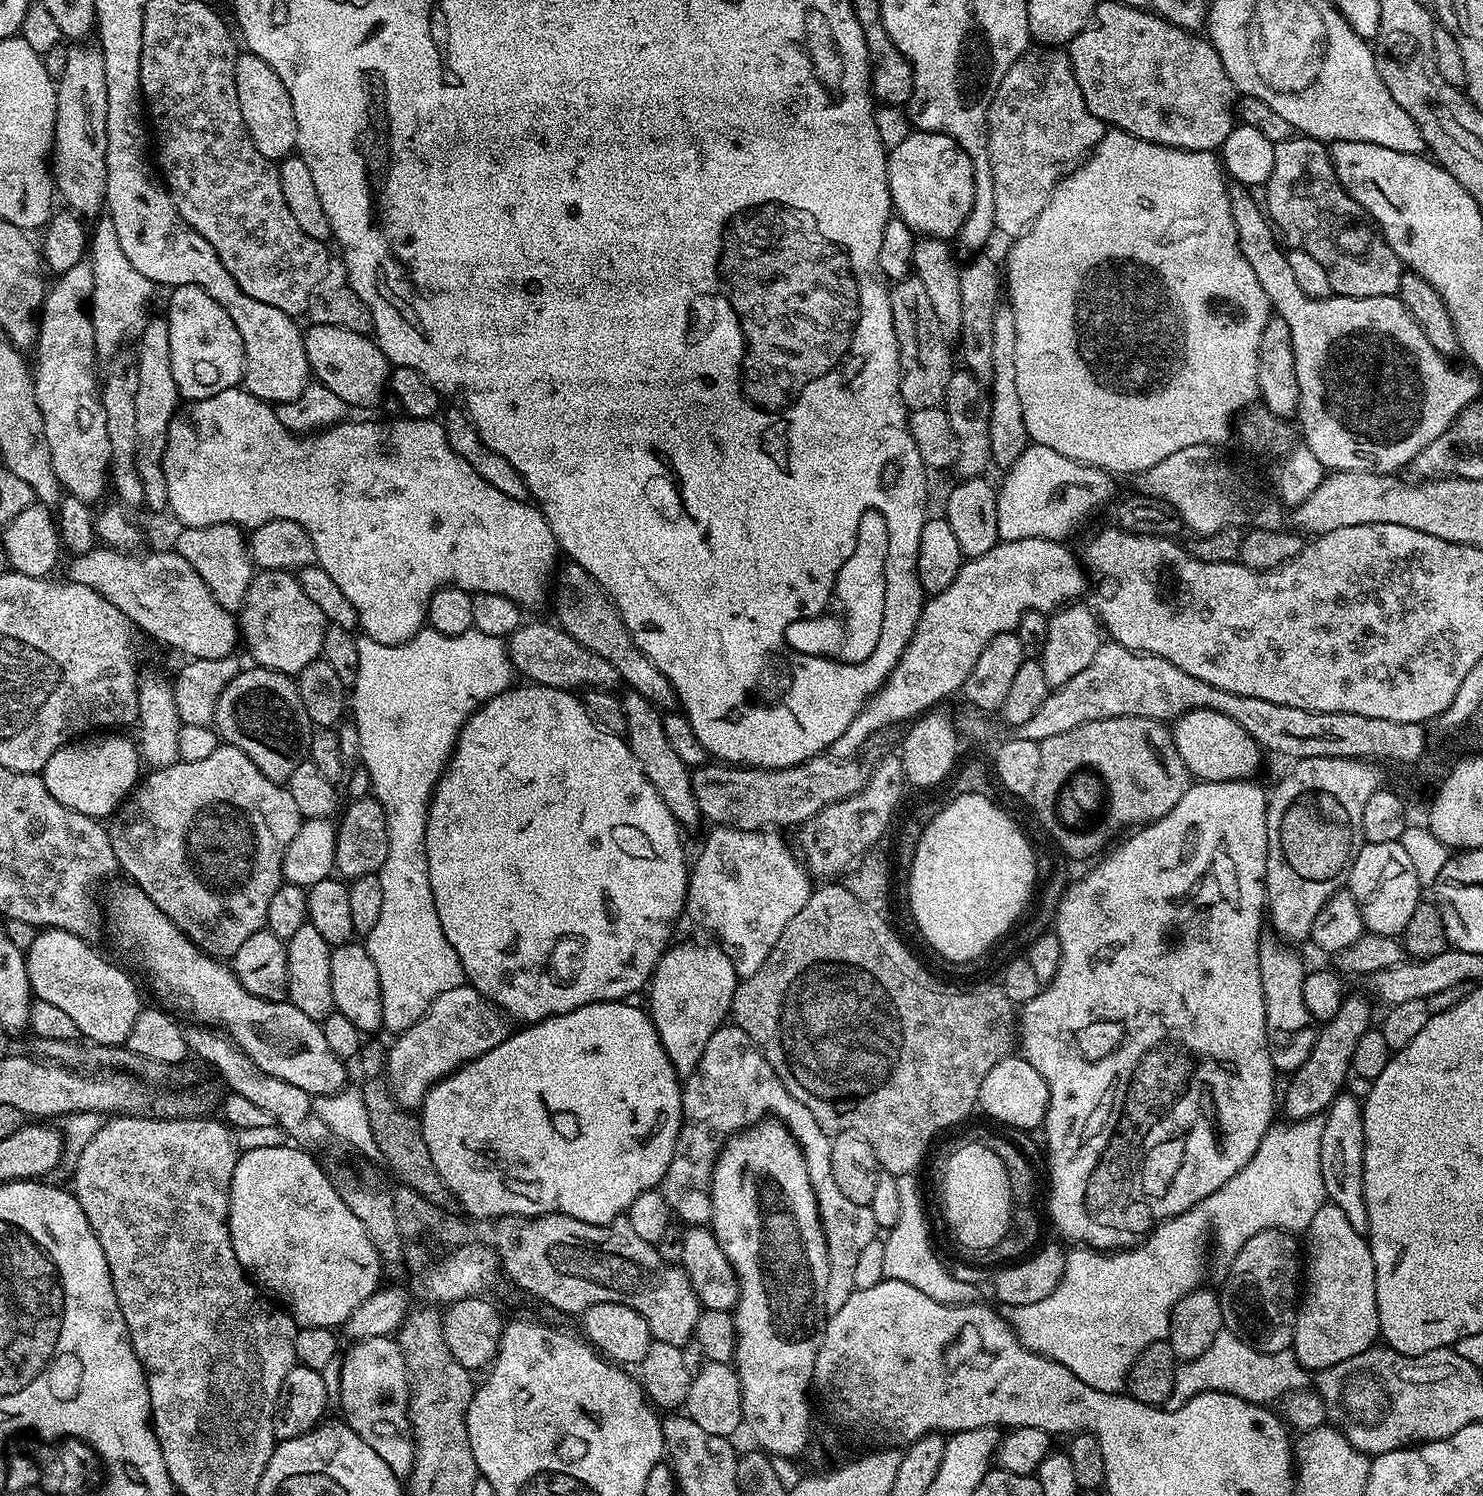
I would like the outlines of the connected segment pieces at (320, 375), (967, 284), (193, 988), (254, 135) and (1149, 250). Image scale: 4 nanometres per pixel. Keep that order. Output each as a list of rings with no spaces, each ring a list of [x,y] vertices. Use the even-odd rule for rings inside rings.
[[[312,324],[309,329],[304,332],[304,345],[311,375],[353,409],[379,405],[390,384],[390,365],[375,339],[363,332],[325,324]]]
[[[980,254],[967,265],[966,263],[960,269],[960,281],[962,282],[962,326],[960,327],[960,334],[958,343],[960,343],[960,352],[958,348],[958,356],[964,359],[963,367],[972,373],[973,378],[978,383],[988,386],[991,385],[992,375],[994,374],[994,314],[998,301],[996,301],[996,291],[1001,291],[1002,288],[1002,272],[996,269],[996,264],[990,257],[984,256],[988,254]]]
[[[124,882],[124,885],[117,890],[112,898],[112,930],[128,949],[136,952],[137,958],[140,959],[141,966],[148,971],[149,982],[152,983],[153,988],[162,999],[169,1000],[170,1003],[176,1004],[180,1009],[189,1012],[189,1014],[196,1019],[193,1021],[199,1022],[201,1025],[219,1025],[223,1031],[227,1032],[228,1035],[232,1037],[233,1042],[235,1042],[255,1064],[262,1066],[262,1070],[266,1070],[266,1074],[274,1074],[274,1078],[282,1078],[282,1082],[290,1082],[290,1086],[298,1086],[298,1090],[306,1090],[313,1098],[317,1096],[332,1096],[339,1088],[345,1087],[347,1080],[344,1079],[348,1076],[347,1070],[344,1069],[347,1068],[345,1061],[338,1059],[330,1050],[330,1046],[326,1043],[326,1034],[324,1033],[323,1027],[321,1027],[317,1021],[306,1018],[306,1014],[302,1014],[302,1010],[298,1010],[298,1006],[294,1006],[287,999],[267,1000],[266,998],[258,998],[254,994],[250,994],[238,982],[238,978],[227,963],[221,962],[215,956],[208,956],[205,954],[185,932],[178,930],[178,926],[174,926],[174,922],[170,922],[170,918],[166,918],[166,914],[164,914],[158,906],[154,906],[154,902],[150,902],[150,898],[143,890],[136,887],[136,885],[131,882]]]
[[[241,51],[234,66],[234,86],[238,86],[238,110],[242,110],[242,122],[258,150],[268,160],[279,162],[293,155],[296,146],[294,106],[290,106],[290,94],[282,86],[282,78],[258,58],[258,54]]]
[[[1109,127],[1087,159],[1056,185],[1042,214],[1038,214],[1028,231],[1013,243],[1016,245],[1008,252],[1006,292],[1008,288],[1007,303],[1018,330],[1018,398],[1022,400],[1022,418],[1031,443],[1048,446],[1068,459],[1103,468],[1111,474],[1139,474],[1188,446],[1219,446],[1228,431],[1231,428],[1233,431],[1237,417],[1257,399],[1258,342],[1262,342],[1262,330],[1266,330],[1270,305],[1266,290],[1262,290],[1258,278],[1254,278],[1254,270],[1250,270],[1250,262],[1242,258],[1230,214],[1229,185],[1224,180],[1226,176],[1216,152],[1167,148]]]

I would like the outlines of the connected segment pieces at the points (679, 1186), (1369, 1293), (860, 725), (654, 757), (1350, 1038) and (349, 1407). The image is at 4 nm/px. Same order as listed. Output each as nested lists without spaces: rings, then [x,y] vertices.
[[[723,1024],[718,1031],[715,1031],[711,1035],[710,1041],[706,1042],[706,1048],[702,1050],[702,1058],[698,1062],[696,1069],[690,1073],[683,1081],[682,1091],[680,1093],[682,1098],[682,1114],[684,1115],[680,1119],[680,1133],[676,1139],[676,1145],[674,1146],[674,1154],[670,1158],[670,1166],[666,1170],[664,1179],[660,1181],[658,1185],[658,1191],[660,1191],[666,1198],[666,1202],[672,1208],[673,1213],[677,1217],[680,1216],[685,1221],[683,1222],[688,1226],[704,1226],[711,1221],[712,1218],[712,1193],[710,1191],[710,1185],[712,1183],[712,1171],[716,1165],[716,1159],[718,1154],[723,1150],[725,1142],[730,1139],[731,1136],[735,1136],[738,1132],[743,1132],[745,1128],[751,1128],[754,1124],[759,1124],[761,1120],[772,1117],[775,1118],[788,1127],[788,1131],[792,1133],[792,1137],[800,1143],[800,1149],[804,1152],[804,1161],[806,1162],[806,1170],[810,1174],[810,1182],[812,1183],[812,1189],[816,1195],[816,1205],[818,1206],[818,1214],[820,1215],[820,1225],[824,1227],[824,1238],[826,1240],[826,1250],[828,1251],[828,1265],[830,1266],[830,1274],[826,1278],[826,1290],[824,1291],[824,1314],[825,1317],[838,1314],[838,1310],[842,1310],[842,1305],[846,1303],[846,1298],[850,1298],[850,1294],[855,1292],[858,1287],[858,1281],[856,1281],[856,1271],[860,1268],[860,1259],[864,1256],[864,1251],[872,1244],[872,1239],[878,1235],[878,1229],[874,1222],[874,1214],[871,1207],[866,1204],[859,1204],[858,1202],[850,1202],[850,1198],[846,1198],[846,1194],[842,1194],[842,1190],[838,1190],[838,1182],[834,1182],[834,1170],[830,1166],[830,1150],[832,1149],[832,1141],[829,1133],[822,1130],[822,1126],[818,1126],[818,1122],[814,1118],[814,1114],[810,1114],[810,1110],[806,1110],[806,1106],[802,1106],[802,1102],[798,1102],[798,1098],[794,1098],[794,1094],[790,1094],[790,1090],[786,1090],[786,1086],[782,1086],[782,1082],[778,1078],[778,1074],[774,1074],[774,1070],[770,1066],[770,1062],[766,1062],[766,1058],[761,1052],[758,1051],[752,1045],[752,1041],[741,1027],[735,1024]]]
[[[1325,1202],[1302,1236],[1302,1295],[1298,1300],[1291,1351],[1304,1368],[1329,1368],[1373,1347],[1380,1336],[1376,1271],[1365,1236],[1358,1234],[1346,1214]]]
[[[1024,538],[1022,541],[998,542],[986,554],[965,559],[954,582],[950,582],[946,590],[935,593],[925,603],[914,634],[904,647],[904,653],[898,658],[894,670],[880,689],[864,703],[864,709],[856,715],[854,722],[846,726],[842,738],[836,740],[835,751],[844,758],[855,757],[859,753],[856,751],[887,724],[903,725],[911,722],[941,705],[938,703],[947,696],[952,696],[955,692],[957,695],[963,689],[970,670],[974,670],[974,662],[978,662],[982,650],[986,650],[986,642],[990,642],[990,638],[999,632],[1013,631],[1027,612],[1051,614],[1069,602],[1079,601],[1083,597],[1080,595],[1084,592],[1086,572],[1077,553],[1075,556],[1068,552],[1067,546],[1067,543],[1059,540]]]
[[[631,690],[625,691],[625,693],[622,696],[624,730],[630,750],[634,754],[634,758],[638,758],[638,766],[642,766],[646,778],[650,778],[650,782],[654,782],[654,790],[658,790],[662,802],[666,802],[666,806],[677,824],[687,826],[687,824],[701,823],[702,817],[692,789],[692,773],[674,752],[673,746],[670,746],[666,730],[663,728],[664,717],[661,709],[651,704],[642,694]]]
[[[1345,995],[1338,1014],[1323,1021],[1321,1028],[1324,1029],[1316,1032],[1316,1041],[1310,1050],[1310,1058],[1306,1058],[1306,1062],[1302,1062],[1302,1066],[1291,1073],[1289,1080],[1292,1081],[1285,1092],[1283,1089],[1282,1112],[1284,1108],[1285,1114],[1288,1115],[1285,1117],[1292,1120],[1308,1120],[1312,1116],[1327,1113],[1336,1097],[1345,1091],[1354,1058],[1354,1046],[1358,1046],[1358,1038],[1362,1038],[1362,1034],[1366,1034],[1373,1027],[1373,1001],[1367,995],[1364,996]]]
[[[375,1336],[365,1340],[357,1340],[351,1345],[352,1349],[339,1361],[340,1364],[340,1408],[344,1411],[343,1423],[350,1425],[354,1434],[374,1450],[390,1466],[395,1476],[411,1477],[414,1466],[416,1443],[412,1441],[412,1423],[408,1417],[408,1371],[406,1358],[400,1349],[399,1339],[392,1336]]]

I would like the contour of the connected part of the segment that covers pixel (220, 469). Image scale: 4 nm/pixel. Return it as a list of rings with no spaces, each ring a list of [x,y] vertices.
[[[237,386],[230,390],[222,390],[222,394],[214,394],[205,400],[193,400],[185,403],[183,407],[176,413],[176,417],[170,422],[168,427],[168,441],[166,442],[166,454],[164,455],[164,473],[166,474],[166,490],[168,491],[168,508],[181,521],[179,522],[186,528],[201,528],[202,526],[210,526],[211,524],[236,524],[242,530],[251,530],[262,526],[271,520],[289,520],[290,522],[298,522],[298,526],[302,526],[302,530],[306,530],[306,534],[310,534],[310,542],[314,542],[314,554],[316,555],[316,564],[326,570],[326,574],[330,574],[330,578],[334,578],[334,583],[338,586],[338,590],[342,590],[342,594],[346,594],[346,598],[350,598],[350,602],[356,608],[359,627],[362,629],[363,635],[368,636],[371,640],[382,640],[385,642],[403,642],[412,639],[413,635],[420,631],[422,622],[428,619],[428,607],[430,606],[430,598],[435,594],[437,588],[461,588],[470,593],[485,592],[486,594],[502,594],[506,598],[513,600],[515,604],[519,604],[521,609],[536,608],[544,599],[550,596],[550,581],[553,579],[554,573],[558,568],[558,545],[554,534],[550,530],[550,526],[546,522],[546,518],[540,513],[535,503],[515,500],[506,494],[502,494],[502,490],[494,490],[494,486],[490,486],[484,481],[474,470],[474,466],[470,466],[470,462],[466,462],[466,458],[462,458],[452,449],[450,442],[446,442],[446,434],[444,433],[444,425],[439,419],[429,418],[427,420],[418,420],[415,418],[392,418],[386,423],[379,424],[376,420],[356,420],[353,424],[349,422],[341,422],[333,424],[331,428],[325,428],[317,431],[315,434],[297,434],[286,430],[286,426],[282,426],[282,422],[278,422],[276,410],[267,400],[260,400],[254,394],[250,394],[243,387]]]

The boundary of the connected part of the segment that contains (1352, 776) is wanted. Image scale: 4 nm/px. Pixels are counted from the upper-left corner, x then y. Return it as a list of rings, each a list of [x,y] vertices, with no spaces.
[[[1306,758],[1296,760],[1293,768],[1280,780],[1280,785],[1276,789],[1271,789],[1268,797],[1268,813],[1266,814],[1266,838],[1268,839],[1268,861],[1266,862],[1266,875],[1264,876],[1264,886],[1266,889],[1266,916],[1272,919],[1272,928],[1277,937],[1285,942],[1296,942],[1292,940],[1307,941],[1312,935],[1312,923],[1318,910],[1326,904],[1335,892],[1341,891],[1347,885],[1348,875],[1352,869],[1352,863],[1360,849],[1364,847],[1366,841],[1362,834],[1362,810],[1366,810],[1366,802],[1370,802],[1370,794],[1381,791],[1380,772],[1375,768],[1375,763],[1367,760],[1347,760],[1346,758]]]

